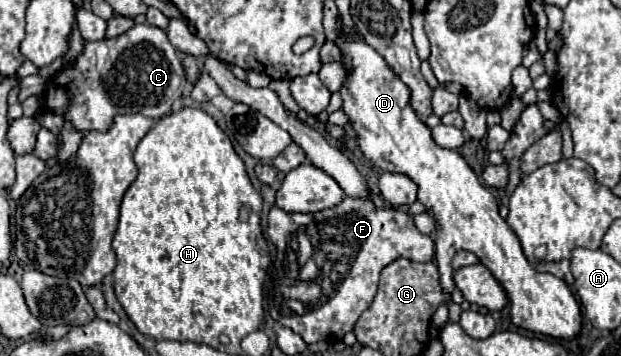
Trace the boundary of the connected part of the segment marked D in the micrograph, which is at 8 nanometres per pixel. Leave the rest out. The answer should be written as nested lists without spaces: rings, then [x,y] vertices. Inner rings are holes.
[[[338,18],[338,30],[340,34],[336,38],[336,46],[342,52],[342,66],[352,68],[352,74],[340,88],[344,102],[342,110],[358,134],[362,154],[374,166],[384,172],[406,174],[416,182],[418,200],[424,204],[428,214],[434,214],[438,224],[434,246],[442,286],[444,272],[448,272],[448,262],[452,262],[452,246],[456,250],[468,250],[476,254],[484,266],[488,266],[506,290],[514,324],[524,330],[572,340],[580,332],[582,314],[566,282],[554,274],[534,270],[522,252],[518,236],[500,216],[494,194],[478,182],[474,170],[458,152],[446,150],[432,140],[430,128],[410,106],[410,88],[358,34],[344,34],[342,18]]]

